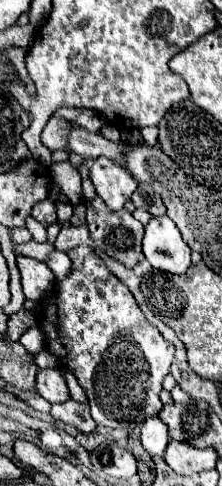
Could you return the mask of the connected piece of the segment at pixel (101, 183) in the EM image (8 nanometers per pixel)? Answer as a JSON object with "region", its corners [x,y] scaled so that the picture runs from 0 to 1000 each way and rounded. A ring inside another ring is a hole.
{"region":[[[468,321],[414,333],[405,370],[432,387],[432,399],[477,416],[495,432],[550,432],[559,416],[586,412],[622,383],[622,374],[595,366],[595,358],[577,358],[577,350]]]}

